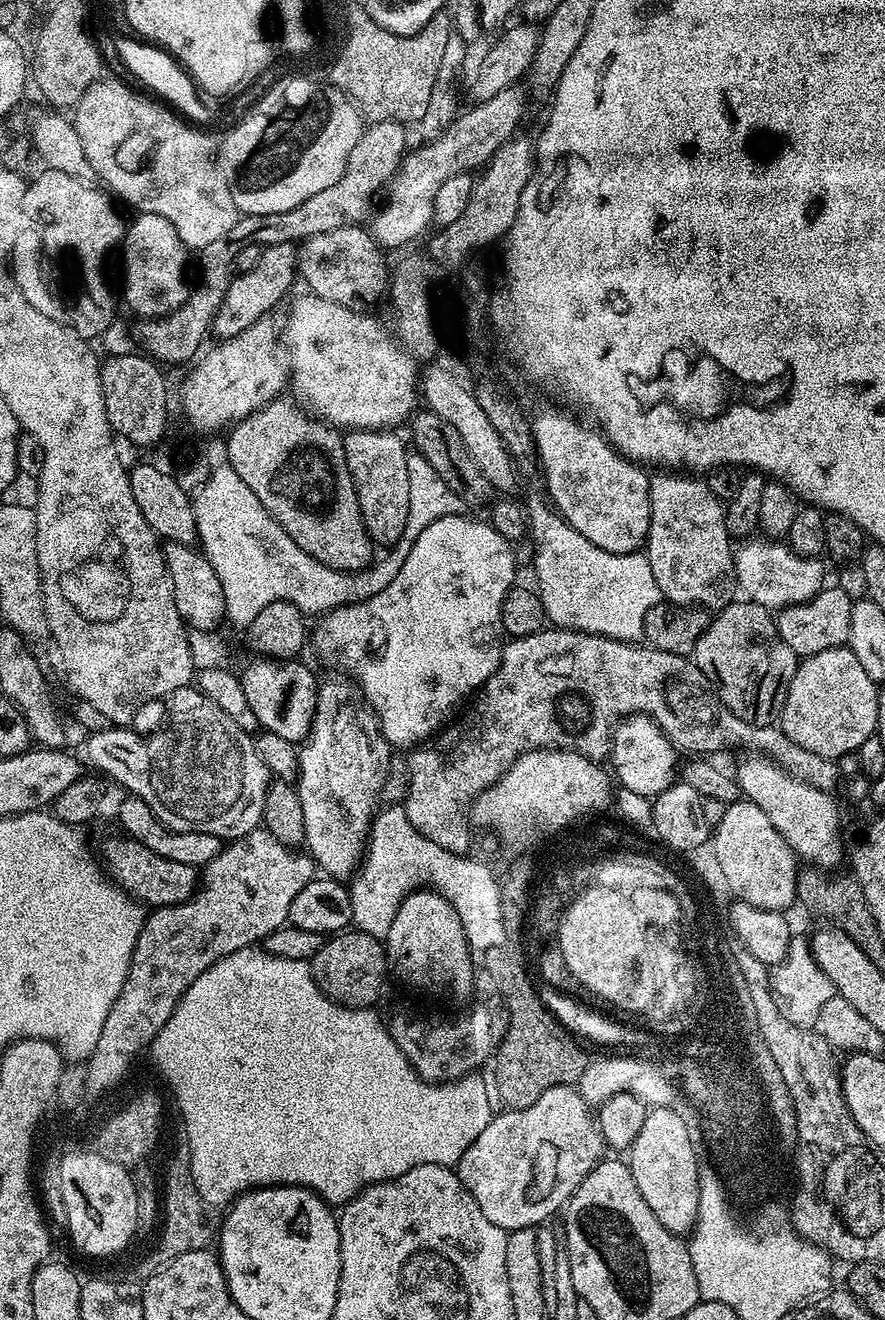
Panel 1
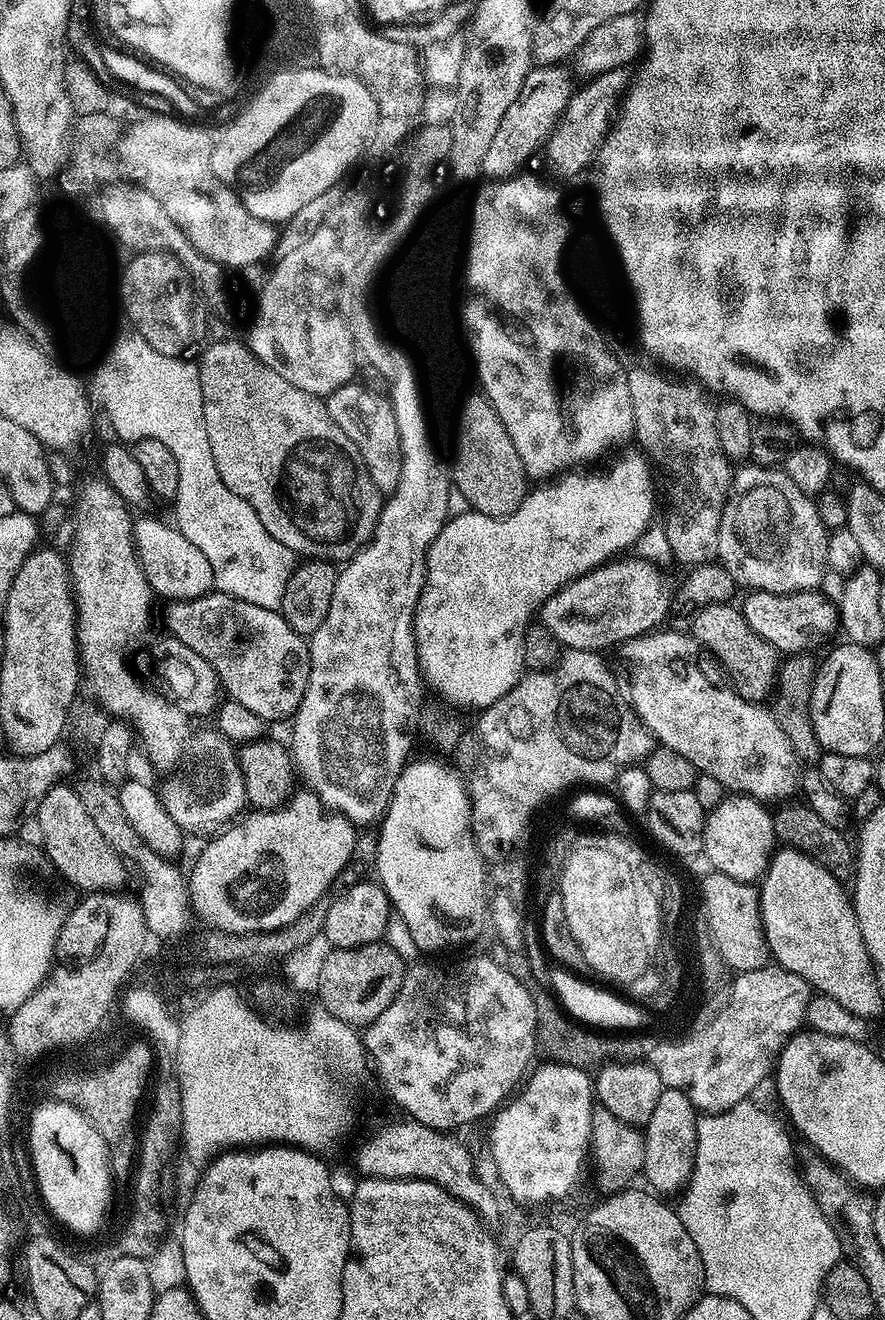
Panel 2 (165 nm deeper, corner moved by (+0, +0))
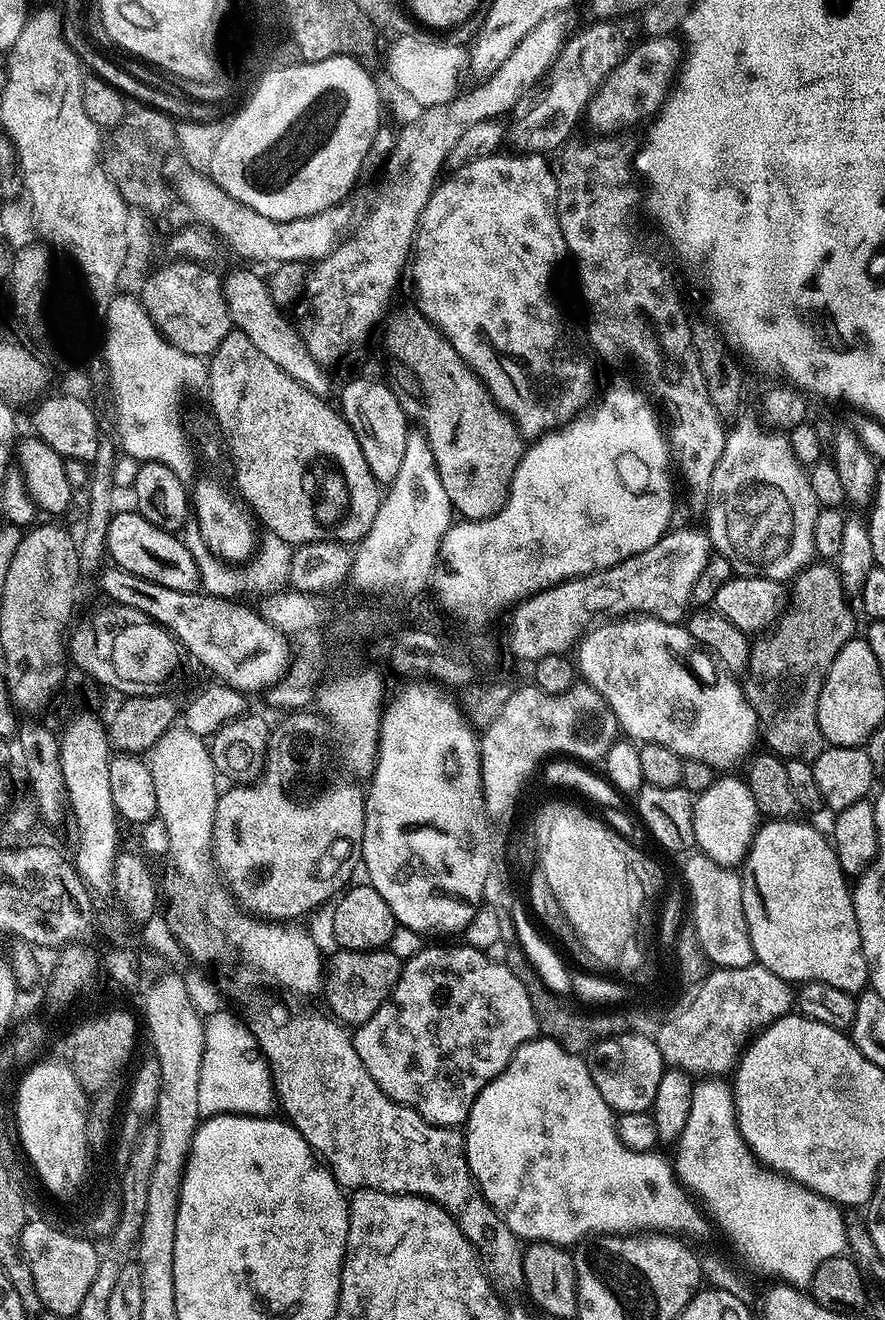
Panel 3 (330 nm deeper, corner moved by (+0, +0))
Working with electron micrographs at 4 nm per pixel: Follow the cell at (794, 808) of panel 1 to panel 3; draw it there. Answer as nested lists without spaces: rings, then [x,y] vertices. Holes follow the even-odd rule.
[[[636,614],[631,618],[616,618],[601,623],[580,636],[574,648],[574,664],[582,680],[584,676],[583,683],[607,704],[608,711],[625,737],[636,742],[666,746],[666,750],[674,750],[674,754],[684,760],[706,762],[706,766],[717,770],[732,770],[740,759],[743,761],[749,755],[748,747],[757,743],[756,715],[744,698],[743,687],[737,681],[735,684],[731,675],[723,674],[709,684],[700,680],[684,653],[684,648],[693,647],[693,644],[687,627]]]

